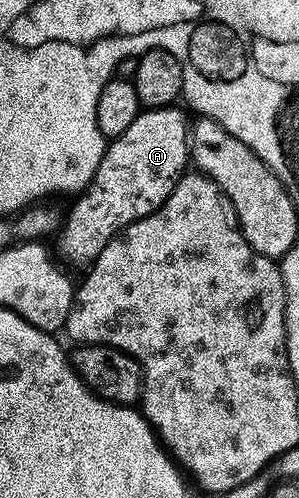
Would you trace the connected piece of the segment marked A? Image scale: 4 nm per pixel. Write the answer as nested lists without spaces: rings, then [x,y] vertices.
[[[179,108],[140,109],[137,120],[133,120],[121,136],[108,141],[107,151],[101,156],[101,164],[97,164],[93,180],[74,199],[76,202],[68,216],[66,213],[57,234],[58,257],[68,267],[90,267],[116,234],[129,224],[157,212],[157,208],[169,200],[183,175],[188,173],[190,157],[189,118],[187,122]]]

